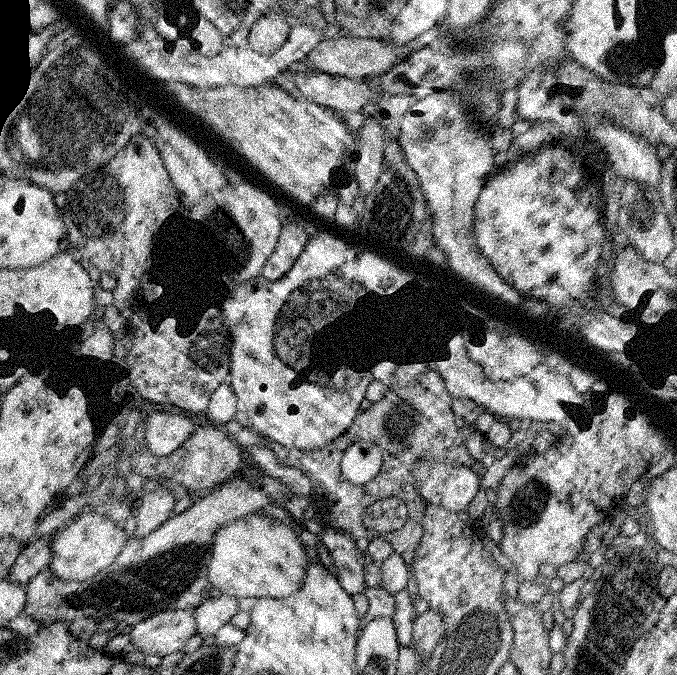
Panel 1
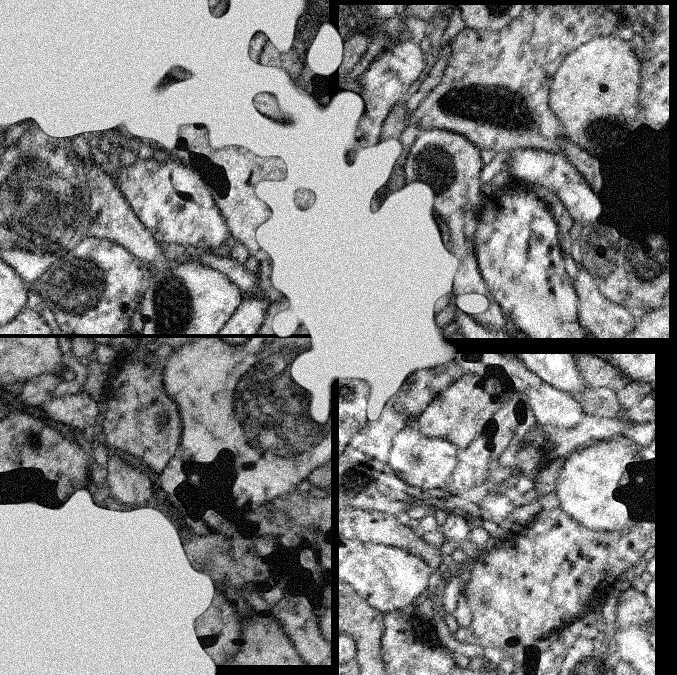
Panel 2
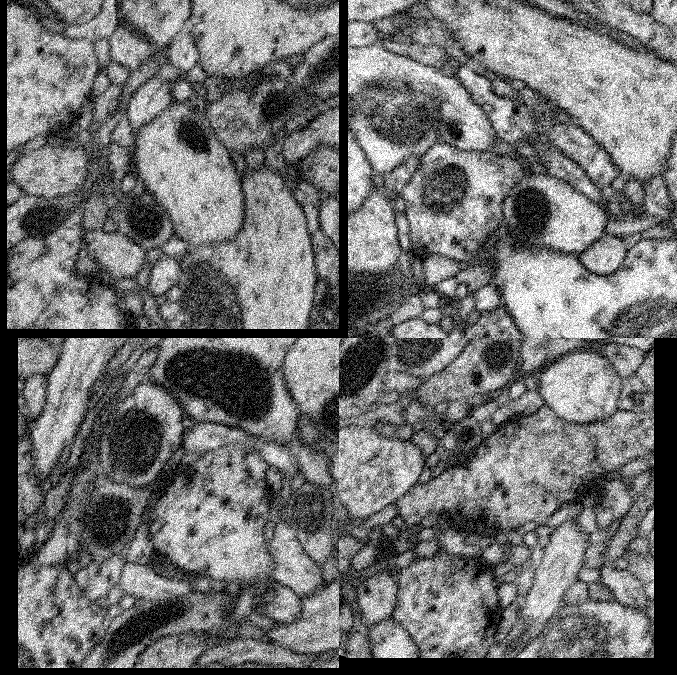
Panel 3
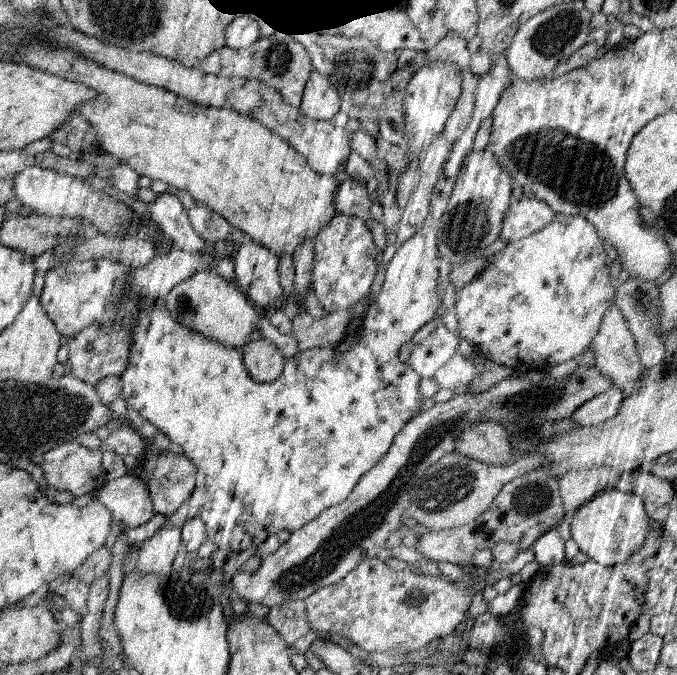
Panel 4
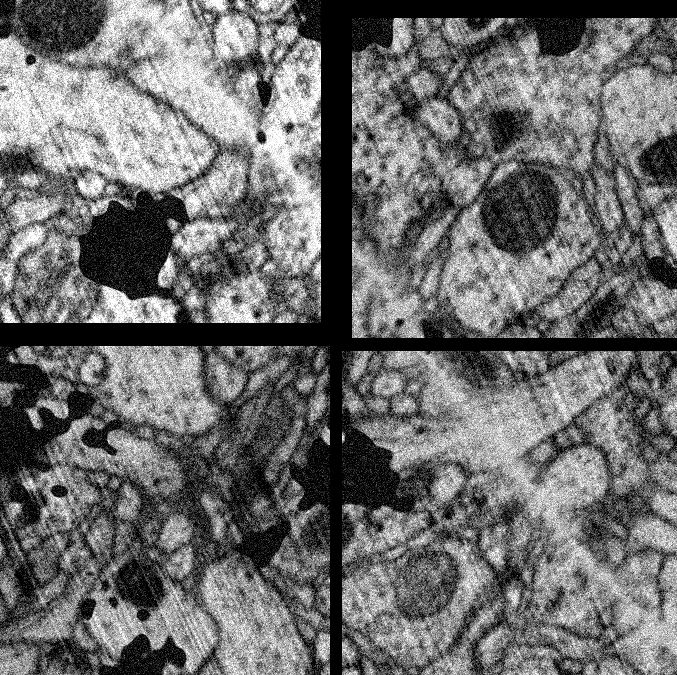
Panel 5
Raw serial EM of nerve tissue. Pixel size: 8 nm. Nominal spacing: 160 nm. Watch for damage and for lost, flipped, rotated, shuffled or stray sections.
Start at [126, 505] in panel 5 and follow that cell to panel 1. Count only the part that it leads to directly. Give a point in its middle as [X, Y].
[166, 431]

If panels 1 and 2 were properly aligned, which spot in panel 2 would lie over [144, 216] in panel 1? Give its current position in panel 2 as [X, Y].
[111, 294]

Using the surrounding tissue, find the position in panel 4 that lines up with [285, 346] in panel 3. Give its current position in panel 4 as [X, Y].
[613, 134]

